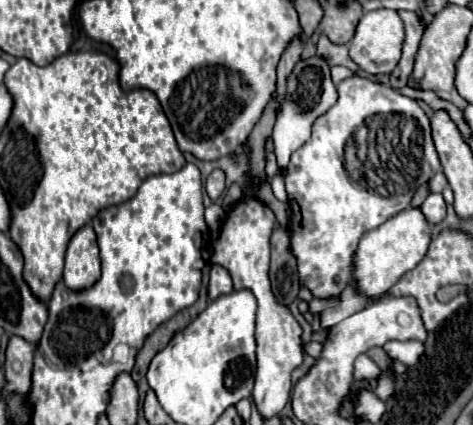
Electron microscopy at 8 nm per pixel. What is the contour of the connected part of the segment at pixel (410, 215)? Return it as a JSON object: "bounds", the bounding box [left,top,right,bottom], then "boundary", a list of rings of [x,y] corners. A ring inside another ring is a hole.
{"bounds":[353,207,431,299],"boundary":[[[407,207],[399,215],[379,225],[377,229],[367,231],[361,237],[359,249],[355,253],[353,277],[357,281],[359,293],[371,299],[381,297],[381,293],[385,293],[391,285],[395,285],[403,273],[413,269],[427,255],[429,243],[431,243],[431,225],[427,223],[427,217],[421,213],[419,207]]]}

